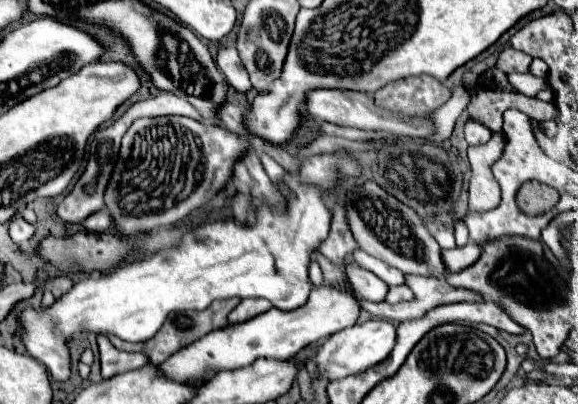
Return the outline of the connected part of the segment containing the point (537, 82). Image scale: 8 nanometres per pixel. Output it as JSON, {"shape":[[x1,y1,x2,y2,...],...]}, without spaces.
{"shape":[[510,74,508,80,510,80,510,84,514,84,516,90,520,90,526,96,536,96,540,90,548,88,546,78,536,78,532,74]]}

